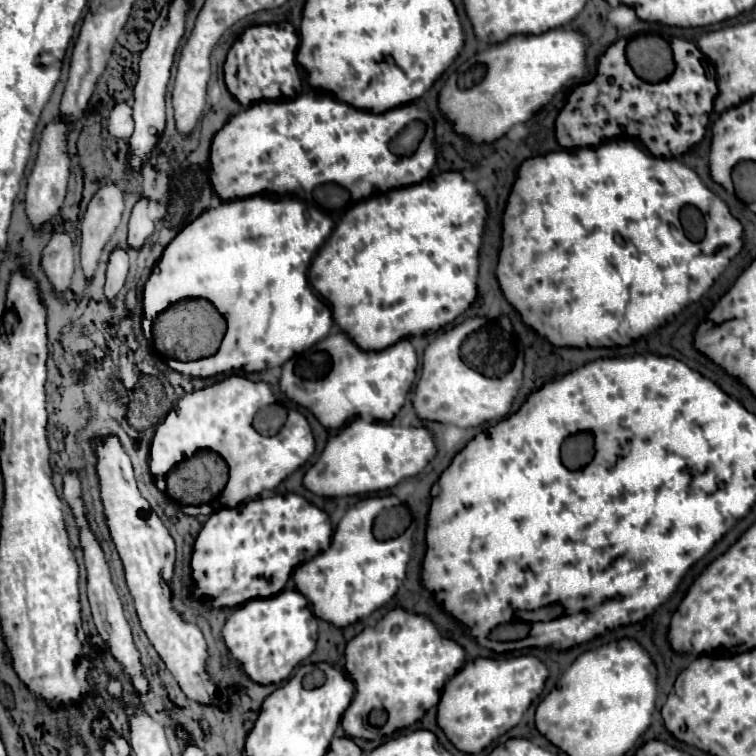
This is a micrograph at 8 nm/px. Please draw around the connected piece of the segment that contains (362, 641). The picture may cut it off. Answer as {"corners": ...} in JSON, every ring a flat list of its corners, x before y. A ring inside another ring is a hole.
{"corners":[[403,608,387,612,375,626,359,632,345,648,345,670,355,680,353,702,343,714,345,734,377,740,387,738,399,728,411,726,429,708,437,706,445,682,455,676,463,660,463,646,447,638,425,614,411,614],[377,706,385,708,389,714,389,720,383,724,383,732,381,728,367,724,369,712]]}

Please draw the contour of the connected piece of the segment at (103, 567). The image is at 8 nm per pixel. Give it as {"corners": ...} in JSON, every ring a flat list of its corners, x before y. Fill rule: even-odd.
{"corners":[[69,470,63,476,63,498,65,498,67,506,71,508,71,512,75,516,75,524,79,528,79,542,81,542,83,560,85,560,85,566,87,566,87,596,89,596,89,604,91,604,95,626,97,626,99,634,103,636,103,640,107,642,107,646,111,648,113,656,125,666,125,672,131,676,133,688,137,692,145,692,149,684,147,684,147,680,143,676,143,664,141,664,139,652,137,652,137,648,133,644,129,624,127,624,127,620,123,616,123,606,121,606,119,594,115,590,115,584,111,582,111,574,109,574,109,566,107,566,107,560,105,560,105,552,103,552,99,540,95,538,95,534,91,530,91,524,87,520,87,510,85,510,85,502,83,502,83,486,81,486,81,478,79,478,77,470]]}

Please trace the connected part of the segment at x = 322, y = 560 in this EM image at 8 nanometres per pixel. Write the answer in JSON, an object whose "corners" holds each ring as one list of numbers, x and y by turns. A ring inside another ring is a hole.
{"corners":[[381,496,357,502,337,524,329,550,301,564,293,574,297,590,311,600,315,616,335,626,349,626,367,618,373,610,389,602,405,580,413,534,405,532,395,540,377,540,371,530,375,522,373,512,381,512,379,502]]}

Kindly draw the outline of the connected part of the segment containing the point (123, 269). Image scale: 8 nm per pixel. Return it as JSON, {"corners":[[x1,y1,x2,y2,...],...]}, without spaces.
{"corners":[[115,250,109,256,109,266,107,266,107,282,105,282,105,298,115,304,115,298,125,286,127,278,127,254,123,250]]}

